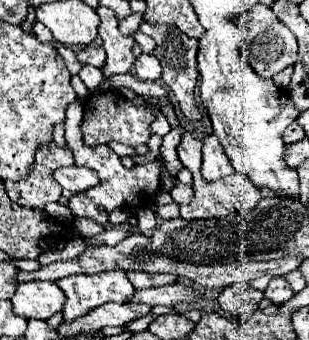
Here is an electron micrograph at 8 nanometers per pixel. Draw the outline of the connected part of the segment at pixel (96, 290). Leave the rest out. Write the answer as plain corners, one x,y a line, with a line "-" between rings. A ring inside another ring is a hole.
122,270
102,272
94,276
76,274
60,278
56,284
66,294
62,310
64,320
74,320
106,302
126,302
134,294
134,286

